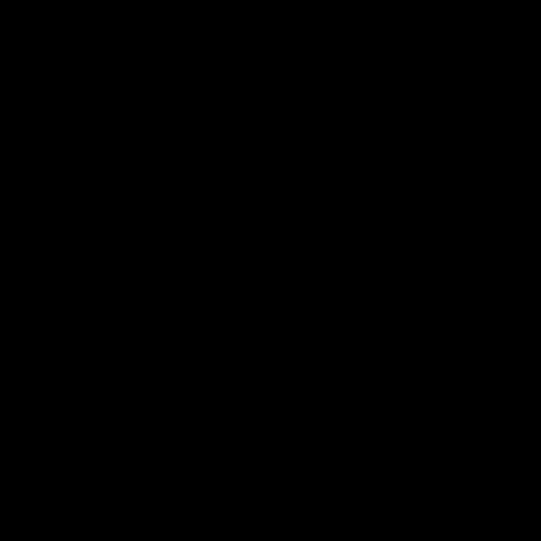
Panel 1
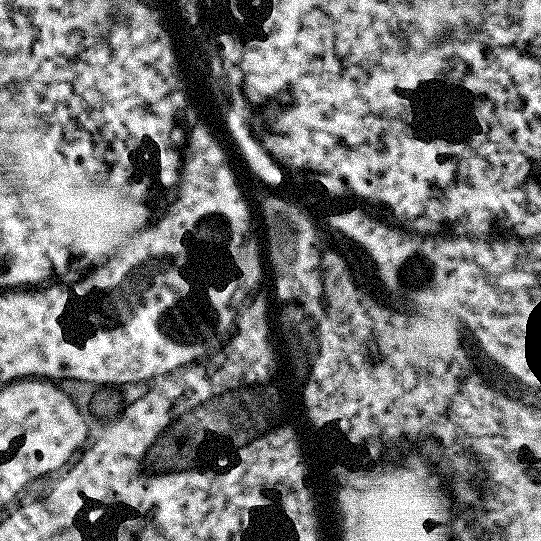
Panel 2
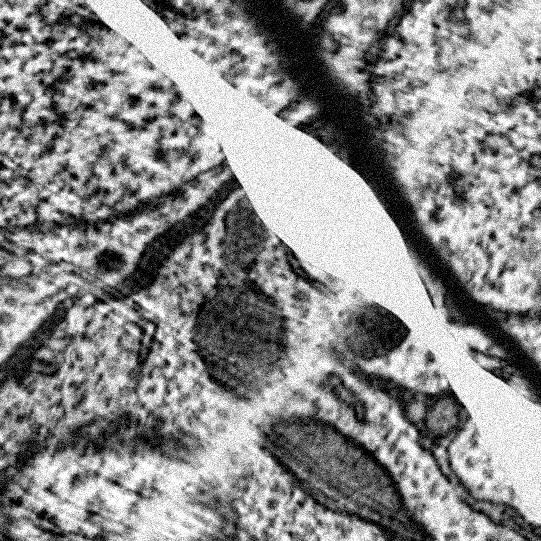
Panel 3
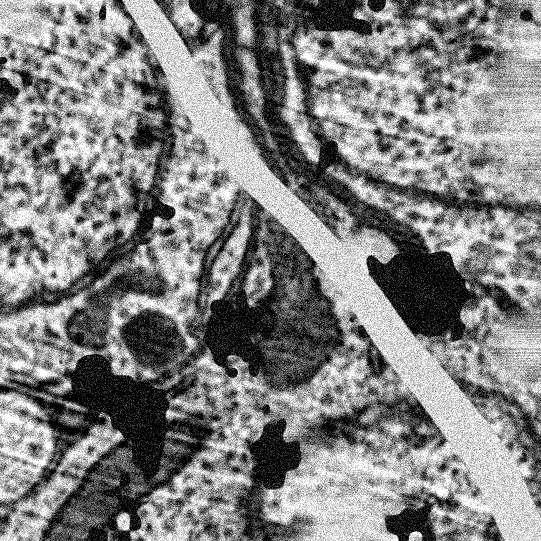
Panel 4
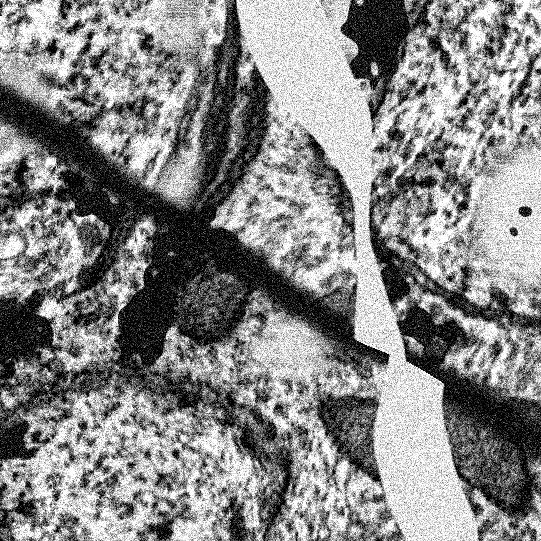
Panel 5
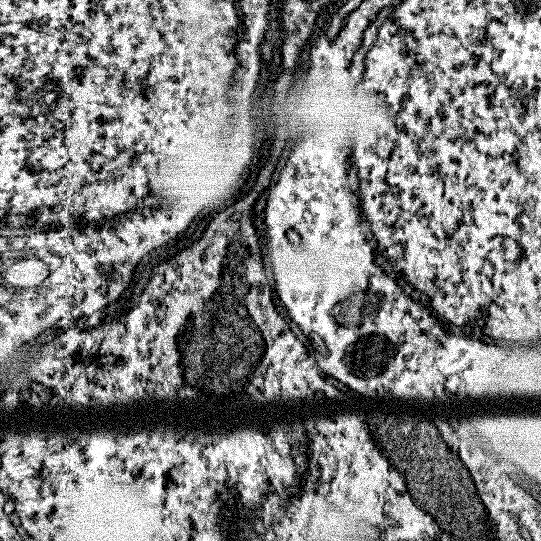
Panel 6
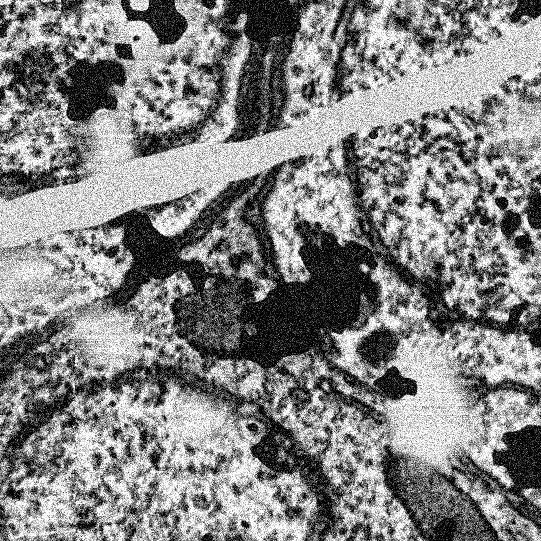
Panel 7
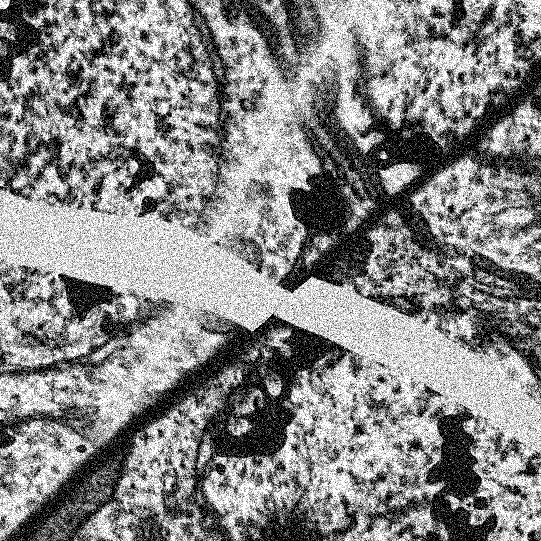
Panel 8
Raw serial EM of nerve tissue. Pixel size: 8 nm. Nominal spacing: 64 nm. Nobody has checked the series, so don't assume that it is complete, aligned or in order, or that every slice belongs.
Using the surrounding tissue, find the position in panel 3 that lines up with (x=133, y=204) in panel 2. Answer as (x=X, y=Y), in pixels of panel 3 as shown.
(x=425, y=215)

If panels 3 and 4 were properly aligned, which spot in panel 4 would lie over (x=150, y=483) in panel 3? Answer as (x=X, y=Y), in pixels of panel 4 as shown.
(x=362, y=476)

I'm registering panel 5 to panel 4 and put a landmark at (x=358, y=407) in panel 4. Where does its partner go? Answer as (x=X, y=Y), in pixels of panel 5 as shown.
(x=153, y=383)

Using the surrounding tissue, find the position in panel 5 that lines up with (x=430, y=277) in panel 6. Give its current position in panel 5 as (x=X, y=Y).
(x=432, y=263)

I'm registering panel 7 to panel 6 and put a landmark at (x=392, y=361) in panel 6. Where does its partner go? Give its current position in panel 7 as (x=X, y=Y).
(x=401, y=352)

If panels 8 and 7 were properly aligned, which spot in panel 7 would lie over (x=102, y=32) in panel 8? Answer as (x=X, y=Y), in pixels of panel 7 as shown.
(x=448, y=29)

